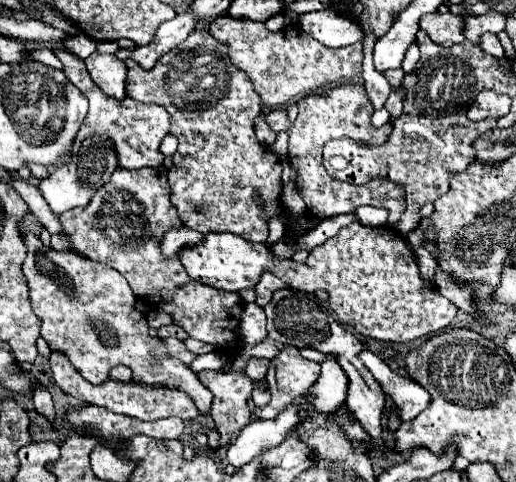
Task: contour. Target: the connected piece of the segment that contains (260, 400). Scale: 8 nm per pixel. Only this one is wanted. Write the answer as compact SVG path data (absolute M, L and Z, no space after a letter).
M258 381L254 383L252 387L252 401L254 405L260 409L260 407L266 407L270 403L270 391L266 387L266 381Z

